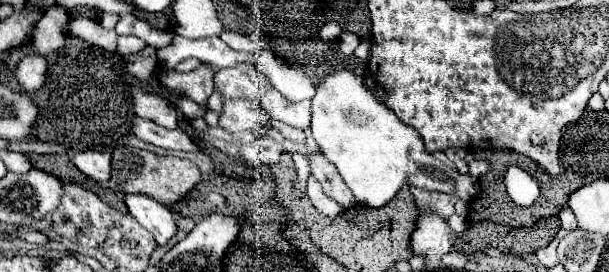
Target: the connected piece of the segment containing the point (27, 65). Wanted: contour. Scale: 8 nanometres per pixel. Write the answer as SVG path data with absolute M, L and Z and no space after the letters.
M30 55L30 57L24 57L18 65L18 71L16 71L16 77L18 77L18 83L20 83L20 89L24 93L34 93L36 89L40 89L44 85L44 75L46 75L46 61L42 57L36 57L36 55Z

